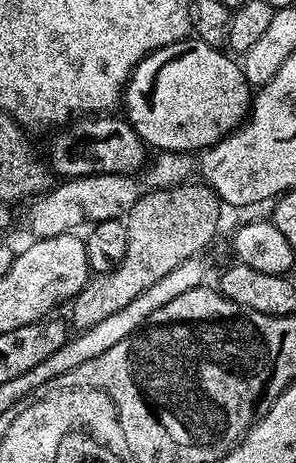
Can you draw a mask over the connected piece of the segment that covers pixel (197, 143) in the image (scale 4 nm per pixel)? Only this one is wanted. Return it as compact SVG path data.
M196 37L156 47L142 56L133 66L123 92L124 118L128 119L141 142L150 148L158 147L156 150L161 153L195 153L212 146L238 126L251 106L251 84L245 80L242 64L232 58L236 59L221 47L212 47Z

